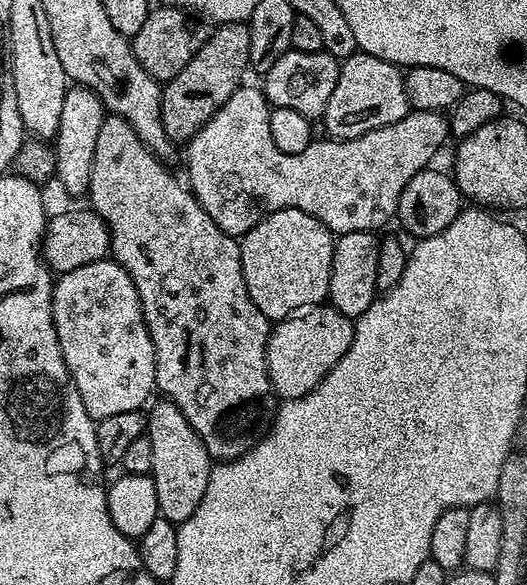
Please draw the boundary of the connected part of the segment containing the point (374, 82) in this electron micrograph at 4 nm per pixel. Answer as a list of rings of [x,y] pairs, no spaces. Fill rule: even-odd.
[[[356,52],[339,65],[336,89],[328,96],[321,121],[326,122],[331,139],[345,140],[359,138],[364,132],[381,126],[394,126],[410,111],[403,71],[382,58]]]

